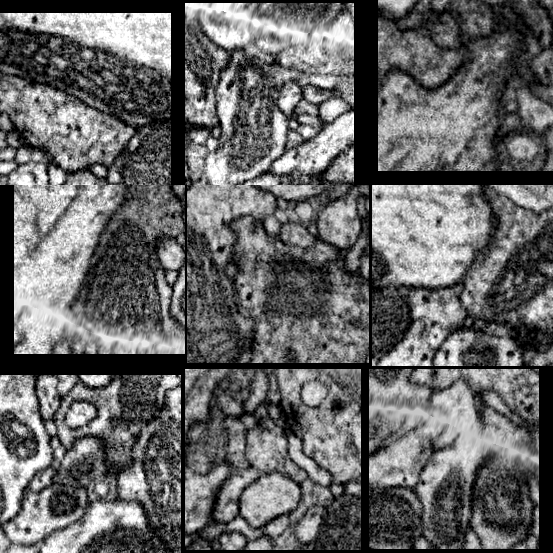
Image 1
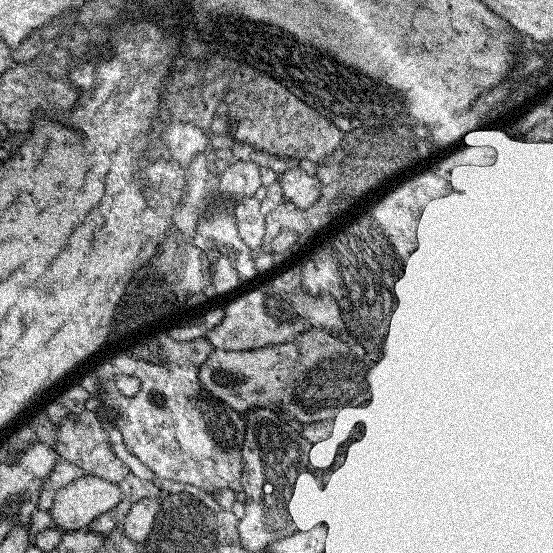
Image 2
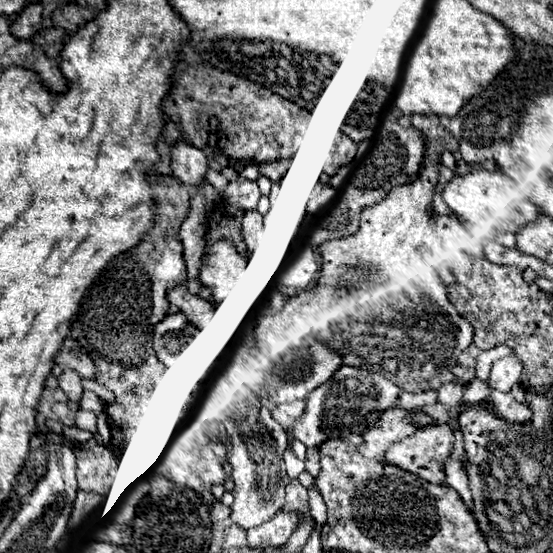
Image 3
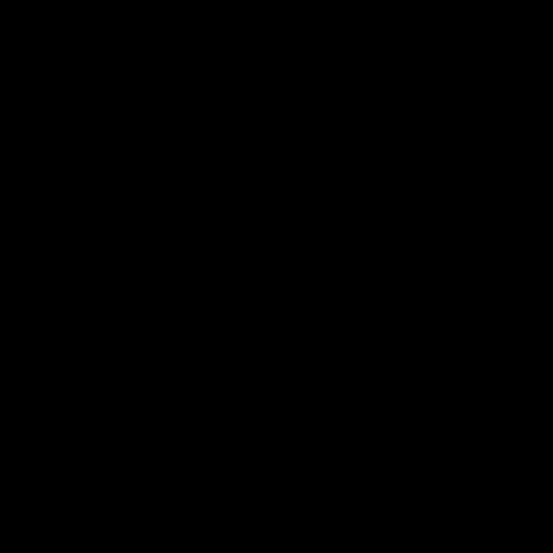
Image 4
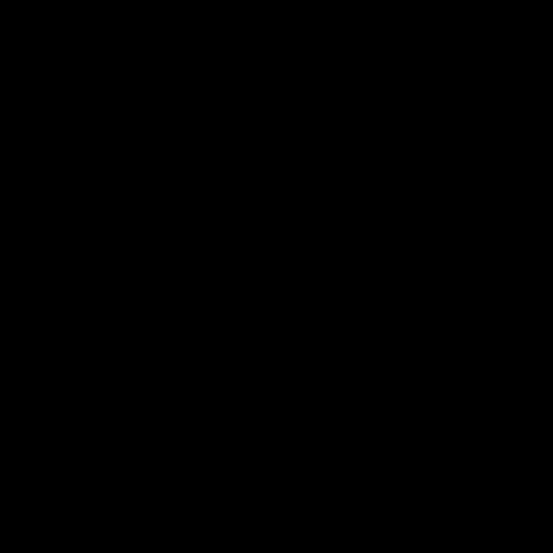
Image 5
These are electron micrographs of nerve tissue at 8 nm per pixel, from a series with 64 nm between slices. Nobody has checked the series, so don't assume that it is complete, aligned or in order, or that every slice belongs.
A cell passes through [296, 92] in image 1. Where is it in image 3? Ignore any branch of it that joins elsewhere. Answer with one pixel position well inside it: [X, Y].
[354, 397]

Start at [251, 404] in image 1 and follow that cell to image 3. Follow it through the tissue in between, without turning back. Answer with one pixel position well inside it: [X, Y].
[71, 383]

